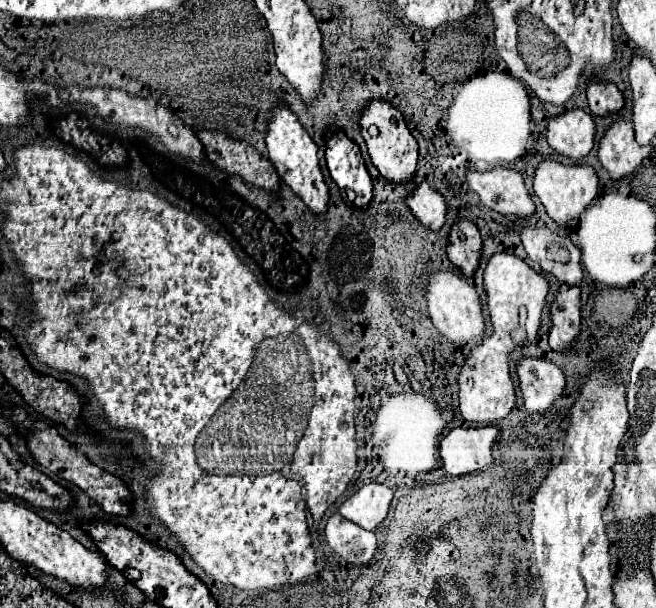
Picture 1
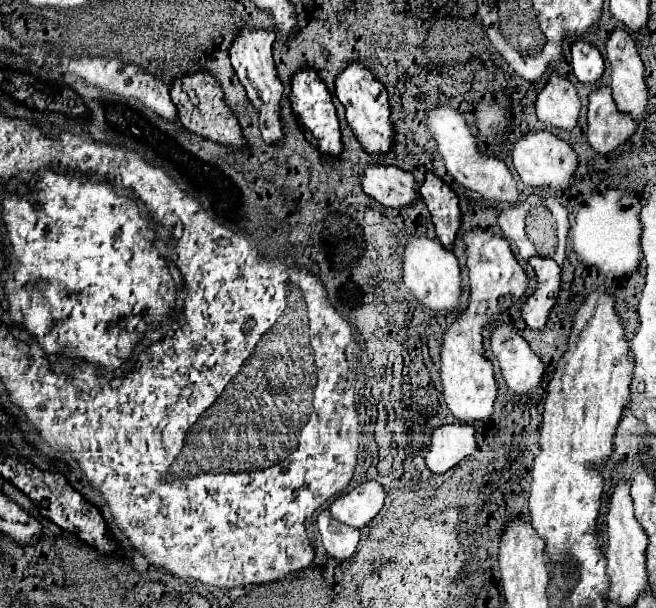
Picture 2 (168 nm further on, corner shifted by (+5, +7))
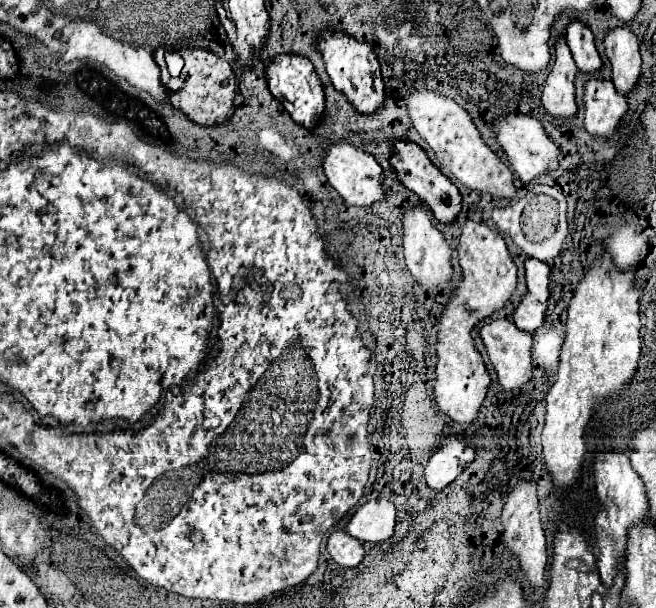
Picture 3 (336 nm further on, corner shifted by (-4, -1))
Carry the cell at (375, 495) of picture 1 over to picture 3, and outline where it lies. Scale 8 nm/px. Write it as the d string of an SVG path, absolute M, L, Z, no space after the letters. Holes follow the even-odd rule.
M387 498L365 502L349 520L347 534L361 540L381 544L393 536L395 506Z

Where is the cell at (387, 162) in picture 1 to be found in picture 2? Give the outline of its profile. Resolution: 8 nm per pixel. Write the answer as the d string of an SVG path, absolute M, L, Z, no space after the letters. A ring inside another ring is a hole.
M350 64L338 78L336 78L336 96L346 108L346 120L362 144L366 154L388 154L394 148L396 130L390 120L390 104L386 88L372 76L370 70L362 68L360 64Z

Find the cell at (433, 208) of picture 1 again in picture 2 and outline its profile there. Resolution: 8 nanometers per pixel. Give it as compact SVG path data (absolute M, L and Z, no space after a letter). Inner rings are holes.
M396 166L366 168L362 188L368 196L390 208L406 208L422 200L414 176Z

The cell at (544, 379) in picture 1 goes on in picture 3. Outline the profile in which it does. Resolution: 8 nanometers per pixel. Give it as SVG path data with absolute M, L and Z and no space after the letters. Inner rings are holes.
M493 320L485 324L479 330L479 338L485 344L485 350L489 354L489 360L497 372L497 382L503 390L513 390L517 386L523 386L533 372L531 366L531 334L519 330L511 320Z

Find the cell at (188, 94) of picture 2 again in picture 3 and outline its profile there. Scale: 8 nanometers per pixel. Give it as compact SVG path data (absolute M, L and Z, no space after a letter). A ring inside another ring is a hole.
M163 46L155 48L155 62L161 70L161 84L169 92L169 102L185 112L193 122L197 124L213 124L213 122L225 122L233 114L233 96L235 96L235 72L229 62L221 60L217 54L209 50L191 50L191 48L179 48L181 56L185 58L183 72L173 78L167 72L167 64L163 60Z

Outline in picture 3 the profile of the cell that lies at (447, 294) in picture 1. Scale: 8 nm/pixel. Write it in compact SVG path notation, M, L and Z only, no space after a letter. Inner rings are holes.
M409 206L403 210L403 254L407 268L425 288L435 288L447 282L453 274L451 248L445 242L443 234L433 226L433 220L423 206Z

